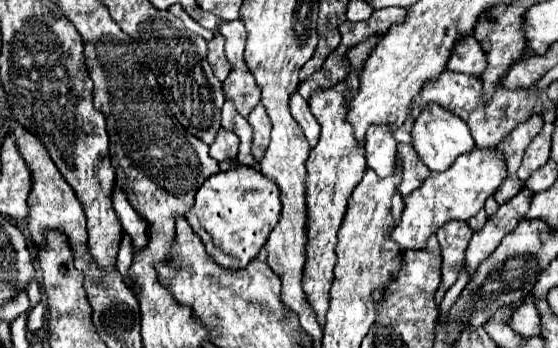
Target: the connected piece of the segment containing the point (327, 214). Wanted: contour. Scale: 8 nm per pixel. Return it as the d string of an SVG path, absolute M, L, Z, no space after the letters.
M371 38L347 50L347 66L349 66L347 76L331 88L319 88L311 92L311 100L309 100L311 112L321 124L321 136L307 160L307 216L309 220L307 220L307 262L305 262L303 290L307 294L309 304L315 308L317 320L321 326L325 322L325 312L329 304L329 288L333 282L333 268L337 262L337 256L335 256L337 232L343 224L343 212L347 212L347 200L365 172L365 148L361 144L355 144L355 134L351 132L351 124L343 120L343 104L347 104L347 96L355 92L355 80L359 80L359 72L363 72L363 64L367 62L367 56L373 52L377 42L379 38Z

